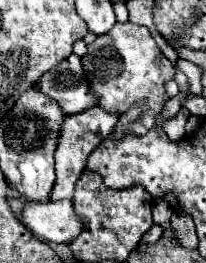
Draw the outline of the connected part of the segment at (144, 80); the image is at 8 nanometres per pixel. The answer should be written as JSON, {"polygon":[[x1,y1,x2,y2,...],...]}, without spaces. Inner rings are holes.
{"polygon":[[117,22,107,34,97,36,95,42,87,46,87,54,81,58,81,64,85,68,89,86,93,88,93,96,97,96,97,106,105,108,107,112,123,114,131,106,141,104,143,112,145,108,153,108,159,120,163,112,161,96,165,96,165,82,173,80,175,66,163,56,145,26]]}

